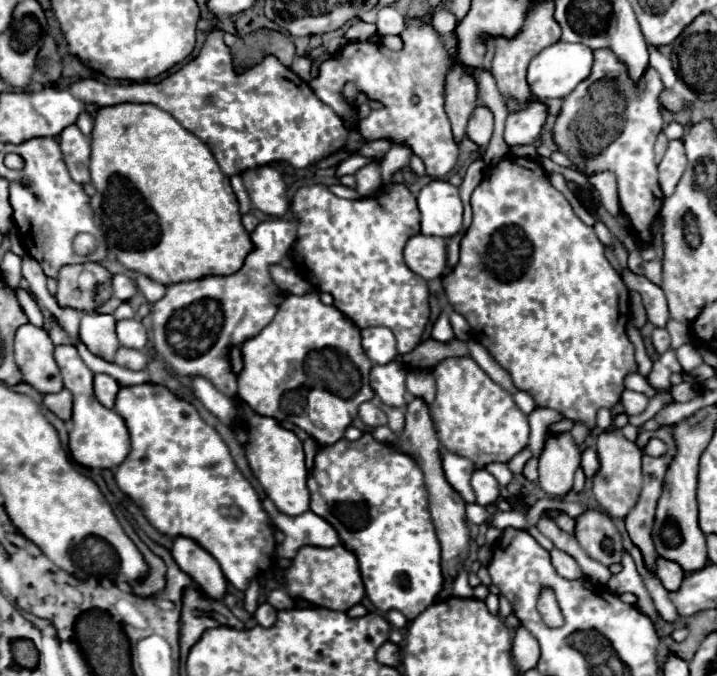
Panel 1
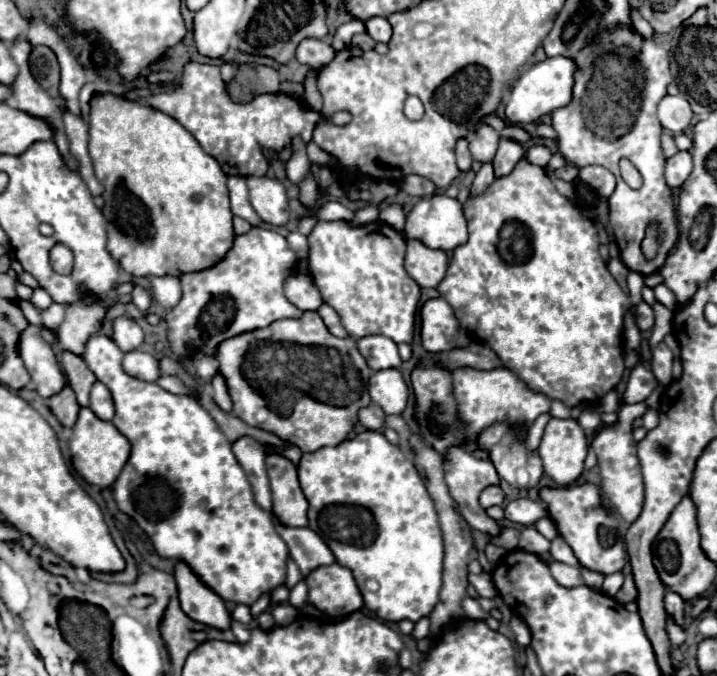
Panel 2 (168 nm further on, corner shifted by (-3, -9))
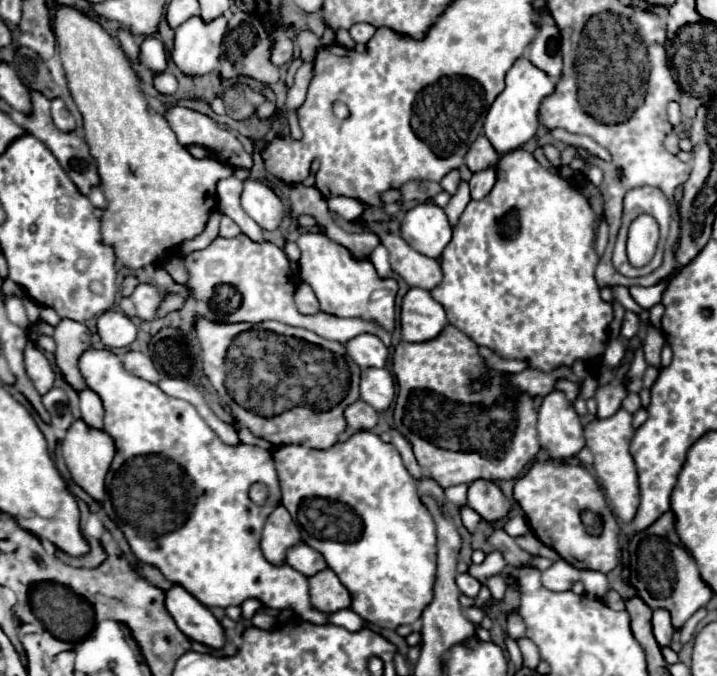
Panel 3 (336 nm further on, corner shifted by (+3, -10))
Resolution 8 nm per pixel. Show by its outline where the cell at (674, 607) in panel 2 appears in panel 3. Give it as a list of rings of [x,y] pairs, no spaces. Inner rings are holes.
[[[656,609],[656,611],[654,611],[652,627],[654,627],[654,637],[656,637],[658,645],[660,645],[660,647],[670,645],[674,627],[672,627],[672,621],[670,621],[670,613],[668,613],[666,609]]]

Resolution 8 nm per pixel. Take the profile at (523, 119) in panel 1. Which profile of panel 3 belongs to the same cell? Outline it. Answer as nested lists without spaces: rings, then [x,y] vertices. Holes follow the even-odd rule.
[[[488,167],[484,171],[478,171],[472,175],[470,179],[470,193],[472,193],[472,199],[484,199],[492,187],[496,183],[496,167]]]

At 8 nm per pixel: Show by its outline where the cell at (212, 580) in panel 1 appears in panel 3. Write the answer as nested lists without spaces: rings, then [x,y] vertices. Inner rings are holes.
[[[172,585],[166,591],[166,609],[186,637],[214,649],[220,649],[224,645],[226,637],[220,621],[182,585]]]

